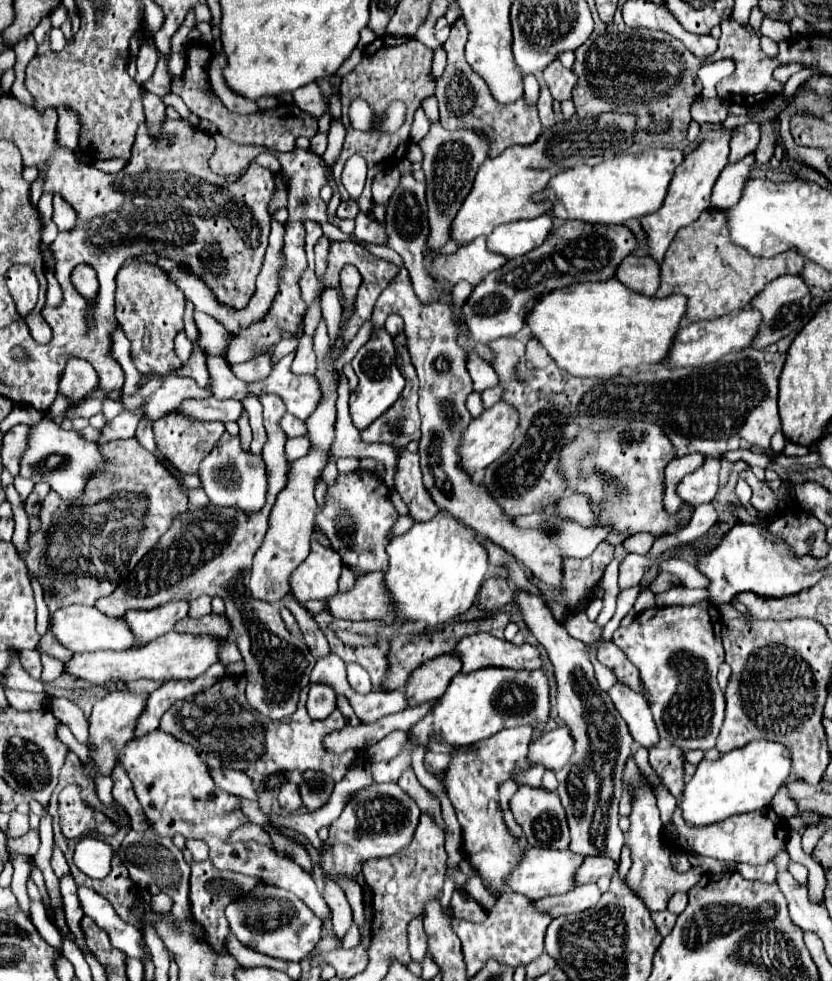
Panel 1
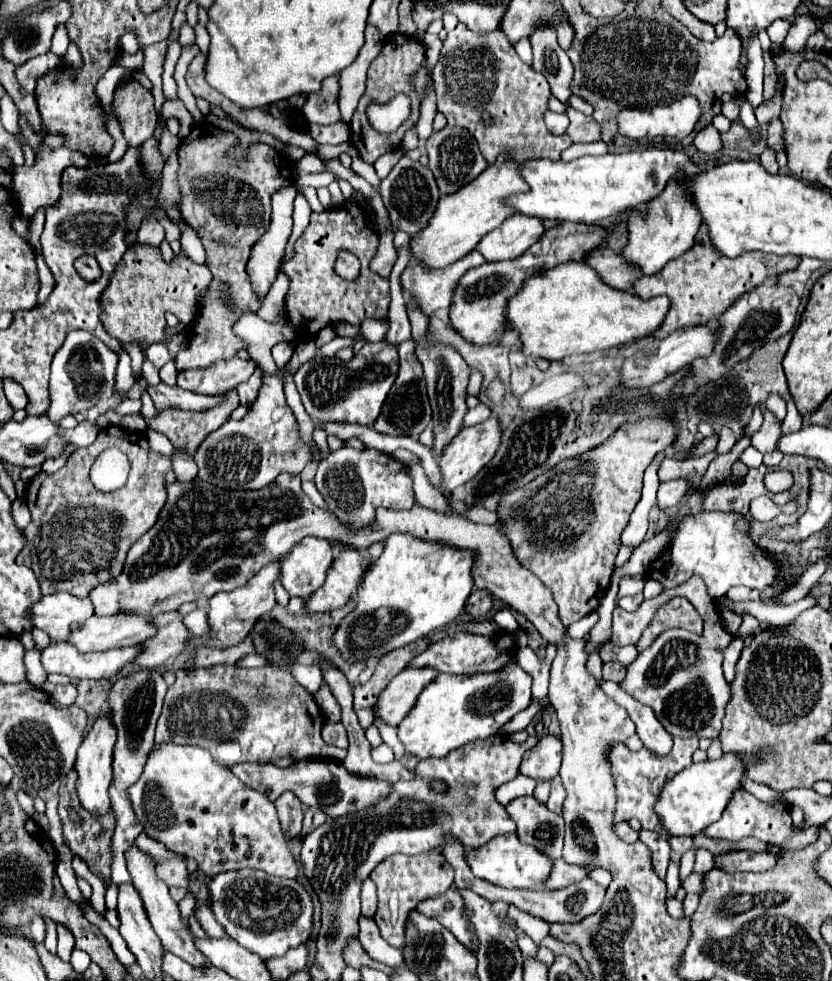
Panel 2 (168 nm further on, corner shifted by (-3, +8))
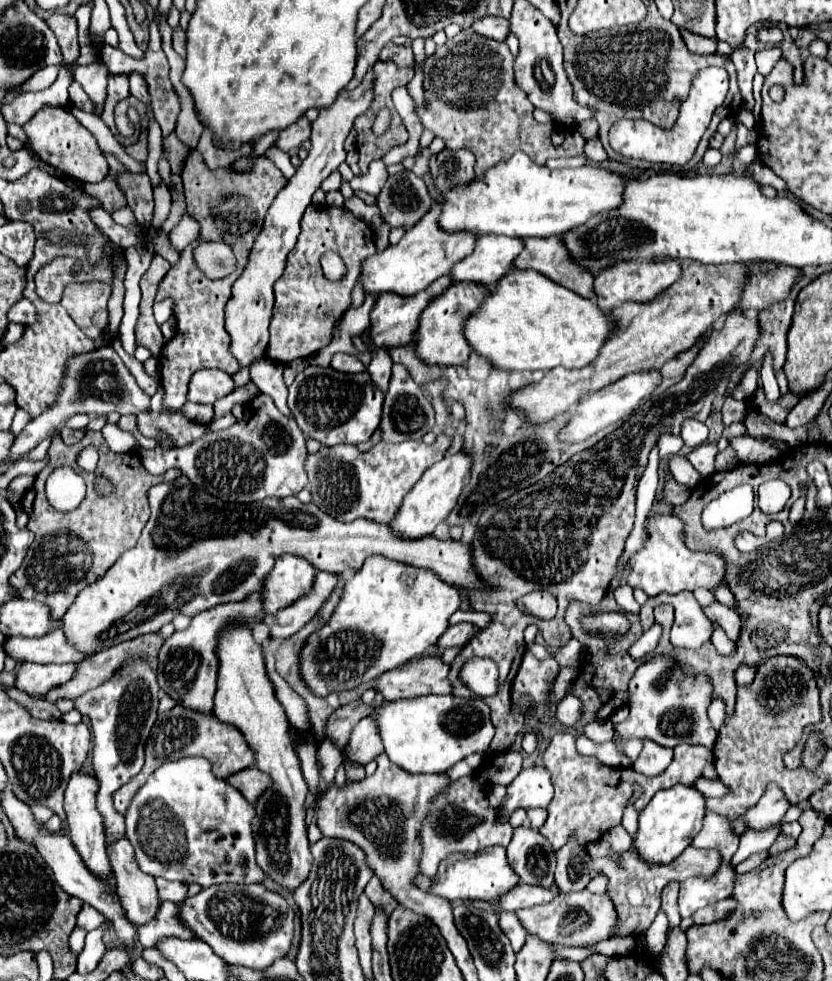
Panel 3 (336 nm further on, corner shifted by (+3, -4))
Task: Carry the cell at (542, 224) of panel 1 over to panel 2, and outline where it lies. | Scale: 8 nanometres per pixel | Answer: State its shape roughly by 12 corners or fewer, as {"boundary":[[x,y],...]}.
{"boundary":[[511,214],[485,234],[487,260],[521,256],[545,232],[541,218]]}

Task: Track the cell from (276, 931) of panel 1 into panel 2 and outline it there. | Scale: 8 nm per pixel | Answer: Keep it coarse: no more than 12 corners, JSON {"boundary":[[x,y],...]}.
{"boundary":[[263,870],[211,878],[225,932],[269,960],[305,944],[313,900]]}

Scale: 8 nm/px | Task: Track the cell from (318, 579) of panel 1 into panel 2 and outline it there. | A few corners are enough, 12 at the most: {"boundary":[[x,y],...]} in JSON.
{"boundary":[[307,536],[281,564],[289,596],[309,598],[333,564],[327,540]]}

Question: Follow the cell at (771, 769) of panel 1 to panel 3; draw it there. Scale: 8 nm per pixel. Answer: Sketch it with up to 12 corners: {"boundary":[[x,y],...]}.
{"boundary":[[683,784],[639,814],[631,850],[669,864],[701,830],[705,798]]}

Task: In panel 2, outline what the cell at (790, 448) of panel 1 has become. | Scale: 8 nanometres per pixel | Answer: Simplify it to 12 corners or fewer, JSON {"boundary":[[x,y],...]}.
{"boundary":[[792,398],[782,424],[786,435],[802,428],[802,416]]}

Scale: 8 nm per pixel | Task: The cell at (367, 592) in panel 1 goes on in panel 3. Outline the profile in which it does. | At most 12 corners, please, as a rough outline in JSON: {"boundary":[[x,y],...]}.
{"boundary":[[317,572],[309,594],[267,614],[269,638],[301,630],[329,598],[337,576]]}

